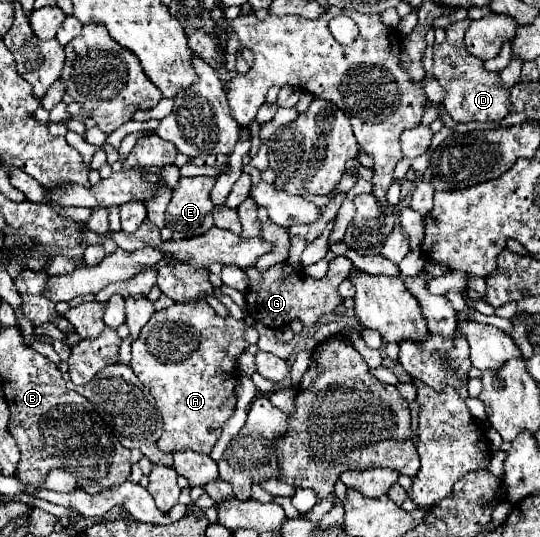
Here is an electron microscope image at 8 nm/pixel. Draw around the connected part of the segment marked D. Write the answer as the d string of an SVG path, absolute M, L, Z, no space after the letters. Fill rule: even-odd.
M464 19L452 23L446 29L446 41L434 47L434 77L444 87L446 99L444 107L458 123L470 121L492 121L498 123L510 113L510 89L502 85L500 73L492 73L484 69L484 61L470 55L464 43L464 35L470 27L472 19Z

